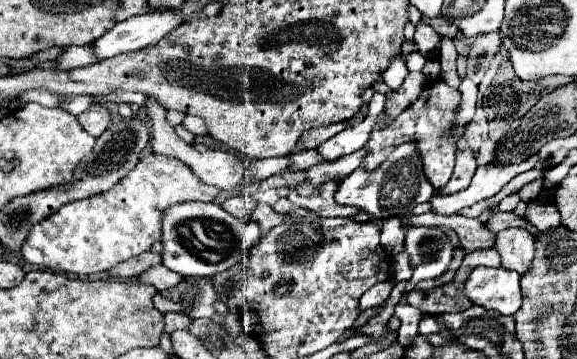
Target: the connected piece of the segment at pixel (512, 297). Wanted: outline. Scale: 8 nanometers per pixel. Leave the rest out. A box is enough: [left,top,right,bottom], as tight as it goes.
[464,267,522,315]

